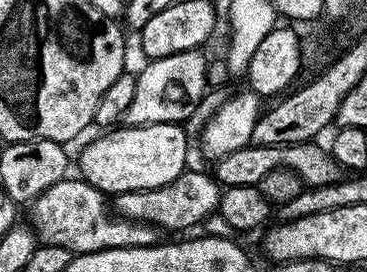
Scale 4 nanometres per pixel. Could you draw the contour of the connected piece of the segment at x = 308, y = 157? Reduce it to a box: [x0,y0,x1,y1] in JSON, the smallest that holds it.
[215,141,343,187]

